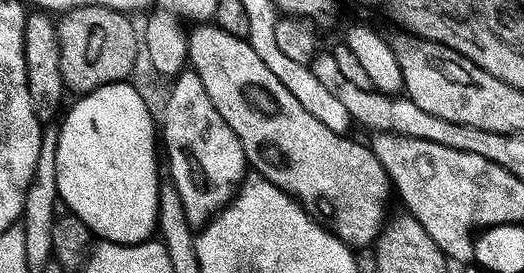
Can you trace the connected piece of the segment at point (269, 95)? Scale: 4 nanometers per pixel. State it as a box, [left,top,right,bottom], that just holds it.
[187,22,391,250]

